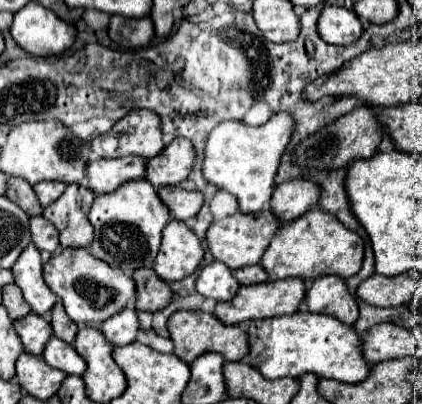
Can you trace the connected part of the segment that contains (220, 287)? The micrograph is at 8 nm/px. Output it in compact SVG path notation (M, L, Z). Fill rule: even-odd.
M224 263L206 265L196 281L196 291L204 297L212 297L216 301L230 301L240 289L240 281Z

